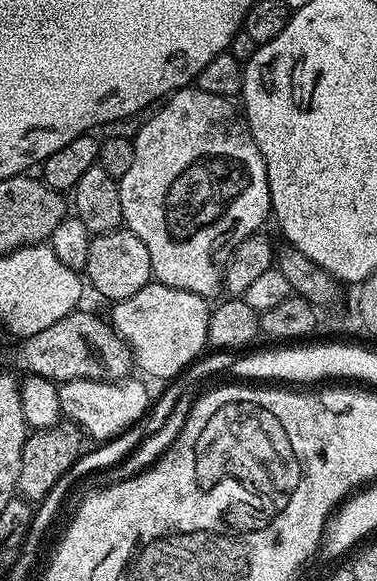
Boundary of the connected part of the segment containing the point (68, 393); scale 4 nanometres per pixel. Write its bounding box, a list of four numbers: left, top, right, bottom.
[58,377,152,442]

